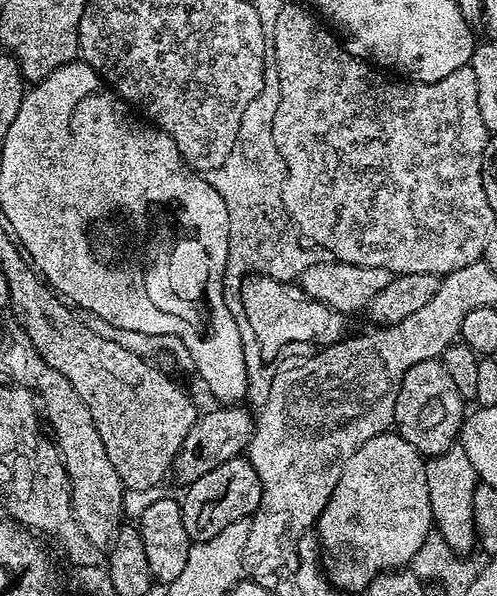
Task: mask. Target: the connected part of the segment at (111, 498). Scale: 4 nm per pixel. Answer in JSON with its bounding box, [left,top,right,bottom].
[19,355,126,547]

